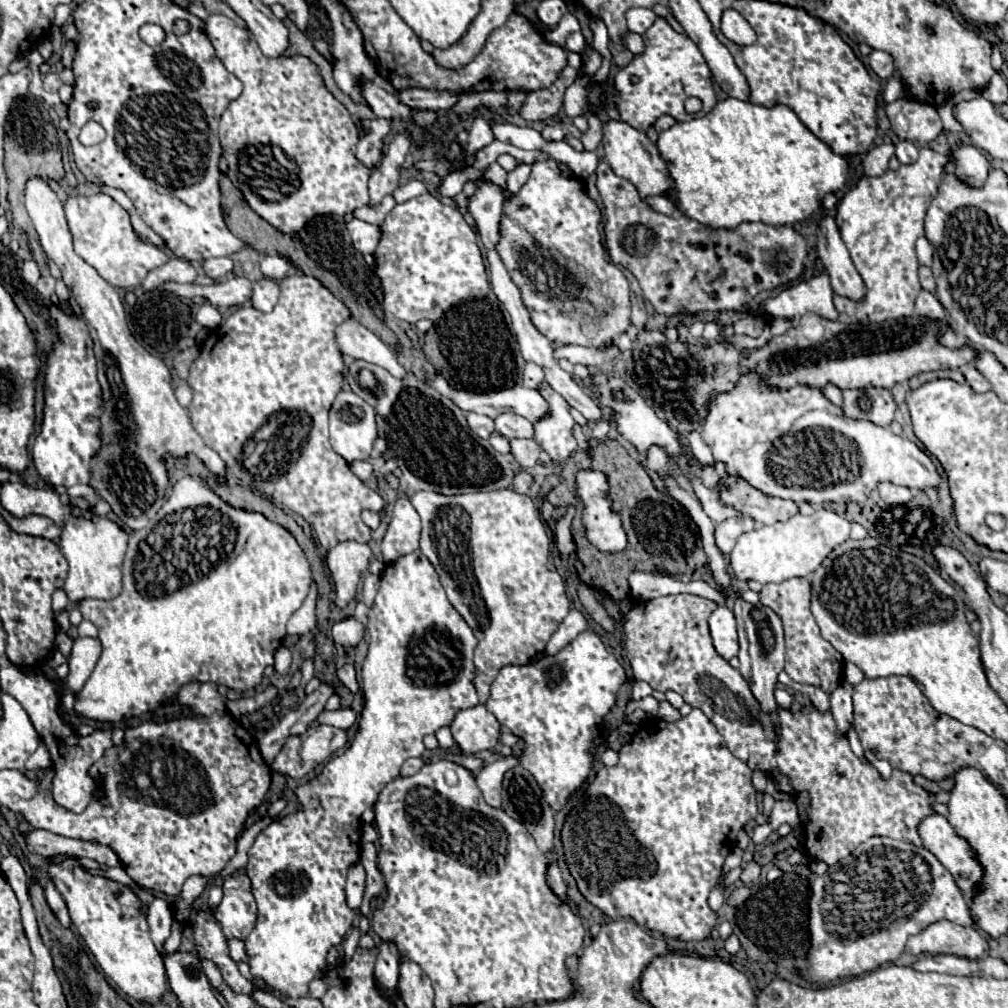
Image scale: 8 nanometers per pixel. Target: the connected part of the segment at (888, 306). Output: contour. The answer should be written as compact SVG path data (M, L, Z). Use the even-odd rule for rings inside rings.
M967 145L965 149L957 149L951 157L949 155L939 155L939 153L931 151L931 149L921 149L919 159L913 165L901 165L897 171L887 171L881 177L861 177L857 187L851 189L841 199L841 203L837 205L835 221L837 221L837 227L841 231L841 239L847 245L849 255L851 255L859 275L863 277L863 281L867 285L867 297L861 303L853 303L853 301L847 301L847 299L835 295L835 307L839 311L843 311L847 315L857 315L858 319L870 324L881 323L885 319L909 317L913 313L915 297L921 291L919 277L917 277L919 263L917 263L917 255L915 255L915 241L917 241L919 235L923 235L925 211L927 211L931 199L937 193L937 187L939 187L939 181L941 181L941 171L943 171L947 159L955 161L957 175L963 181L967 181L967 183L971 183L975 187L981 187L985 183L985 177L989 173L991 163L989 163L987 155L981 149L977 149L975 145Z

